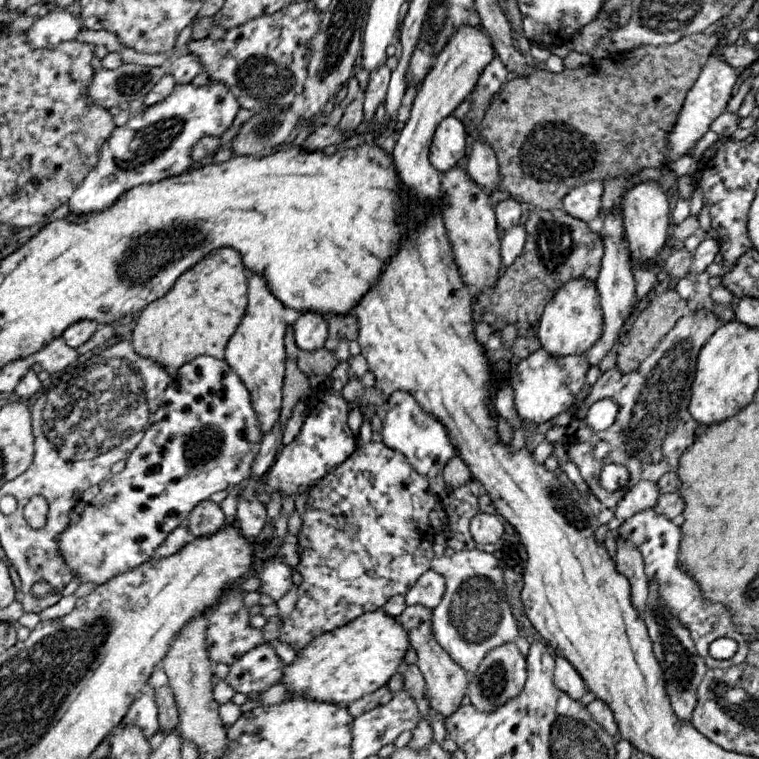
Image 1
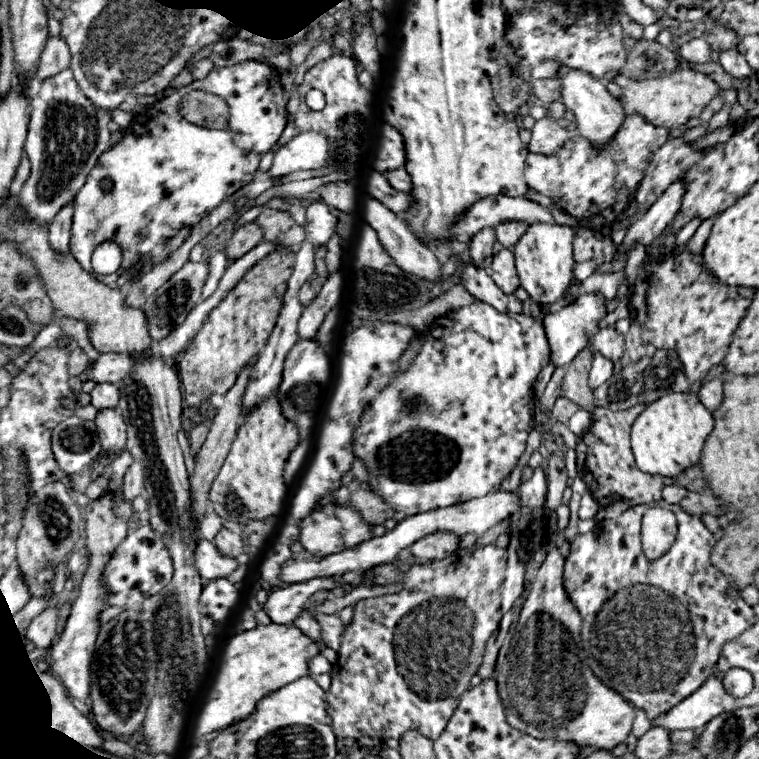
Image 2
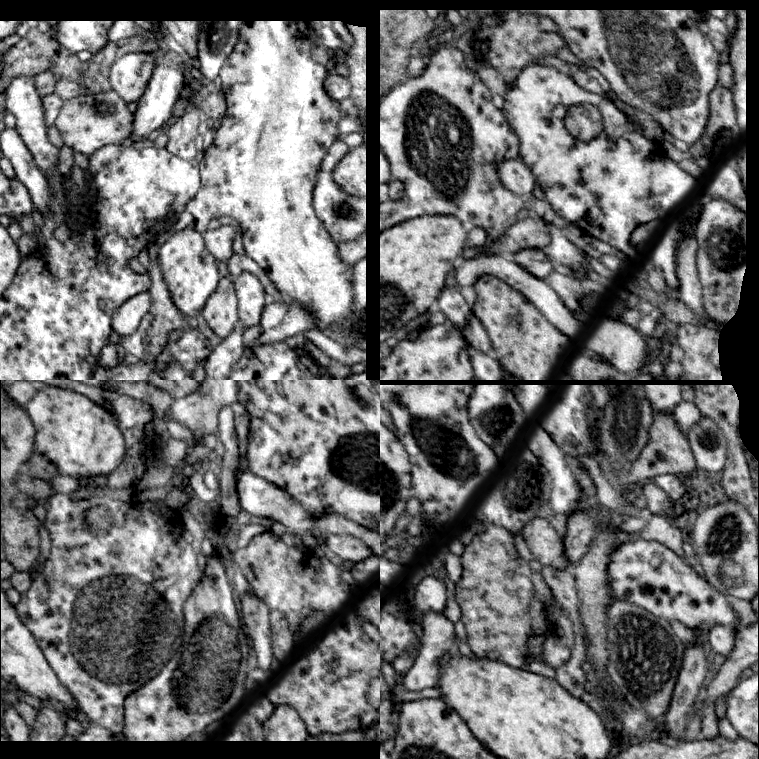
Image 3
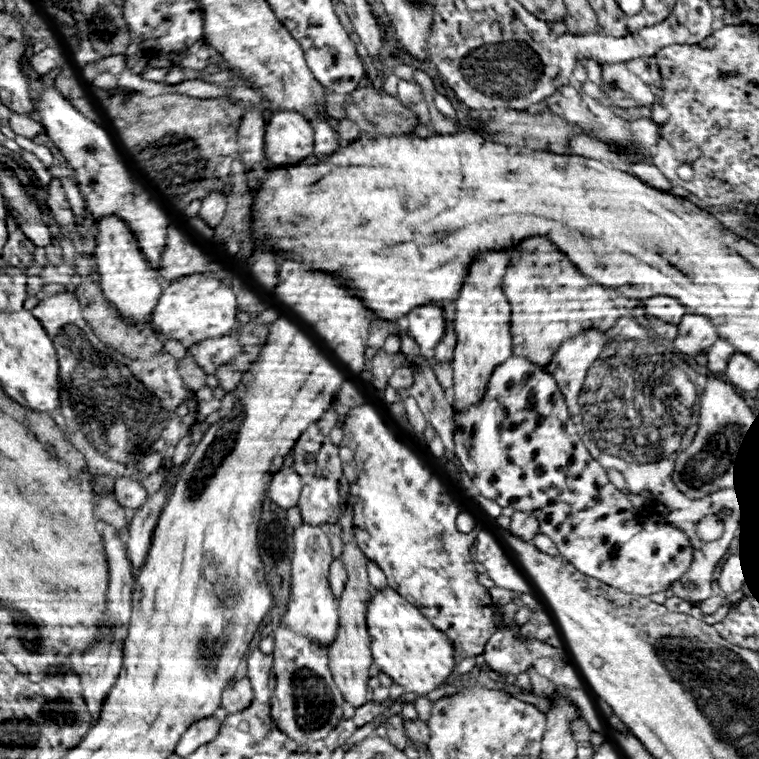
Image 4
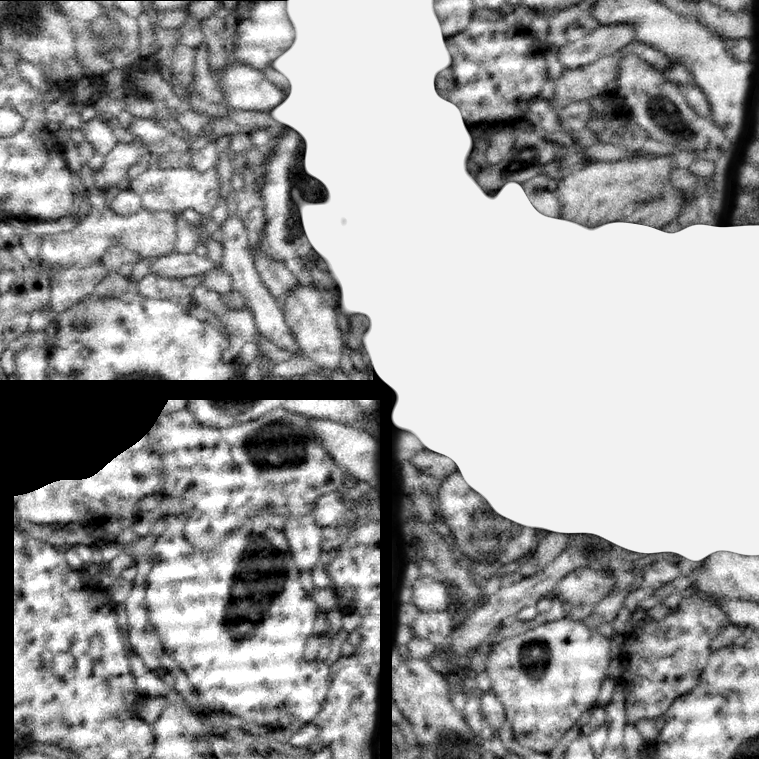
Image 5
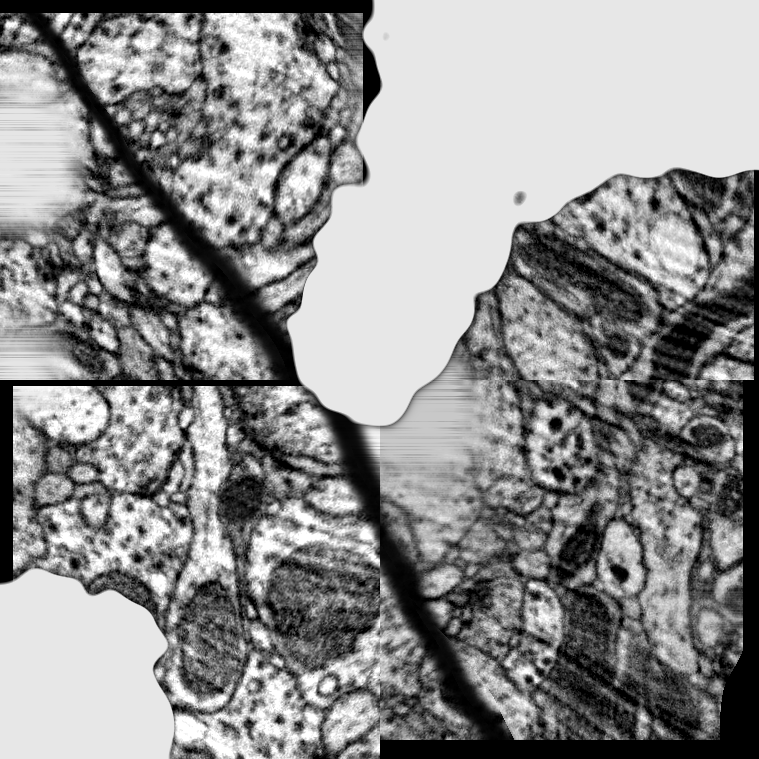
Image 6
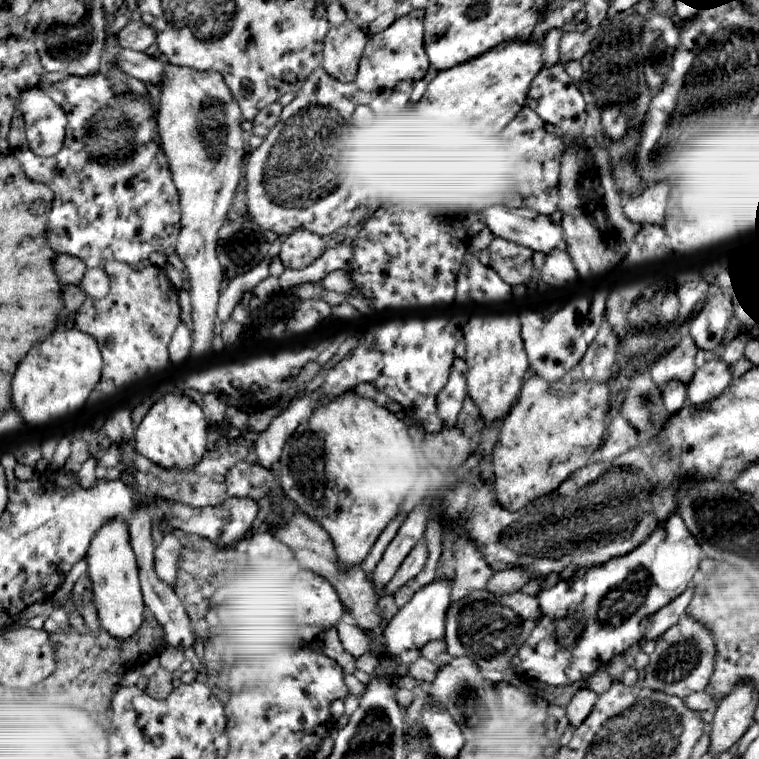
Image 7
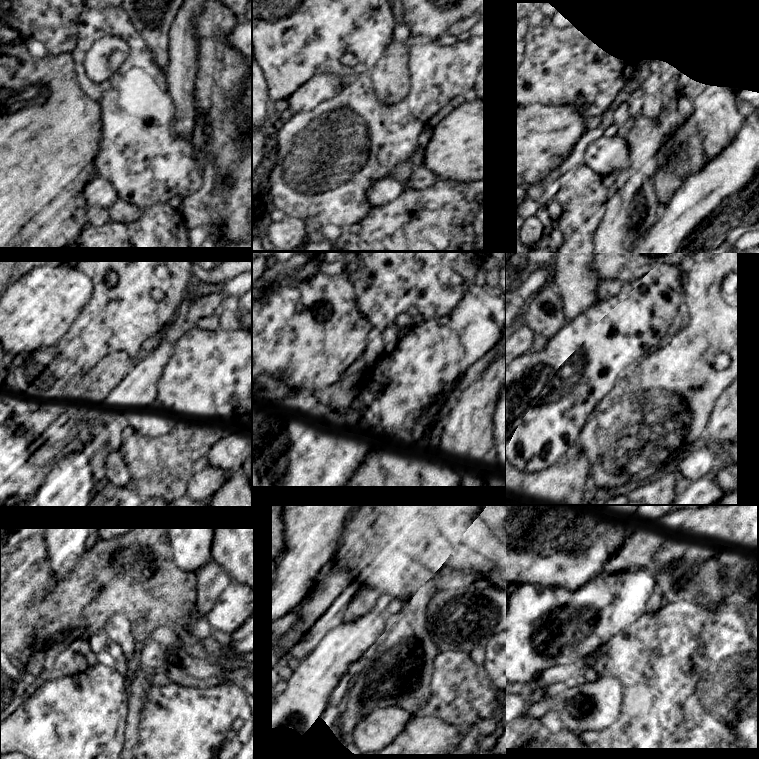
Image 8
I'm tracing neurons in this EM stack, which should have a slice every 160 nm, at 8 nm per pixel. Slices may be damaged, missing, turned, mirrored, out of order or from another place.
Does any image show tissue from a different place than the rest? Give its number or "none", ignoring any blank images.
5

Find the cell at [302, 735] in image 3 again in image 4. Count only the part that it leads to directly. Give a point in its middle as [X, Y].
[349, 659]

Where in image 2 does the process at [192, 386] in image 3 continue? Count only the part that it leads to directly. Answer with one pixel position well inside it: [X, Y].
[576, 387]

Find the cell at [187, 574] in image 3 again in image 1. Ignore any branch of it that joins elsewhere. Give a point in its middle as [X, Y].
[656, 539]

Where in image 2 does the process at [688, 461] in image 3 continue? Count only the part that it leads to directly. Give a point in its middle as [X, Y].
[111, 429]

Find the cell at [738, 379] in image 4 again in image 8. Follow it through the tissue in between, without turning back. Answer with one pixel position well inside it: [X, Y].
[698, 496]

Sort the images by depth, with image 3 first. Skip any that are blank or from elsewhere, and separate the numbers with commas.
3, 2, 6, 7, 8, 1, 4

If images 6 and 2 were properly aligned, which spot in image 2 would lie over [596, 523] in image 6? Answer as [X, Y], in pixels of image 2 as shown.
[171, 519]

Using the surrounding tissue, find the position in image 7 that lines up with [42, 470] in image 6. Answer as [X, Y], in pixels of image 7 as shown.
[42, 287]

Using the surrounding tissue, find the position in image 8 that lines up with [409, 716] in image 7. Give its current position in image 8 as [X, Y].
[355, 688]

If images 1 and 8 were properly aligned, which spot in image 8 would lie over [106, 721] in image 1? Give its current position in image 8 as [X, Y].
[723, 144]

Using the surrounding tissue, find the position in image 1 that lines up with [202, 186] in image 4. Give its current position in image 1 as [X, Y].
[525, 174]

